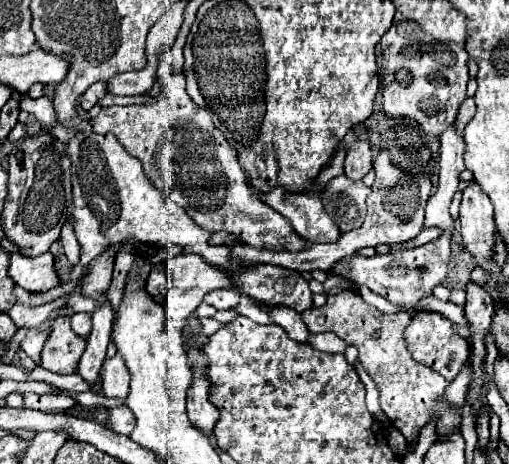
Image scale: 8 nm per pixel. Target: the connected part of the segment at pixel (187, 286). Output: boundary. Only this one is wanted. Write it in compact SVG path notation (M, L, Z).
M183 254L183 256L175 256L173 260L169 260L167 274L171 280L171 292L165 302L165 314L167 314L165 316L165 330L171 330L171 328L183 330L185 318L189 318L189 314L193 314L193 310L201 304L205 294L219 290L219 288L233 288L231 278L223 270L209 266L203 258L197 258L195 254Z

